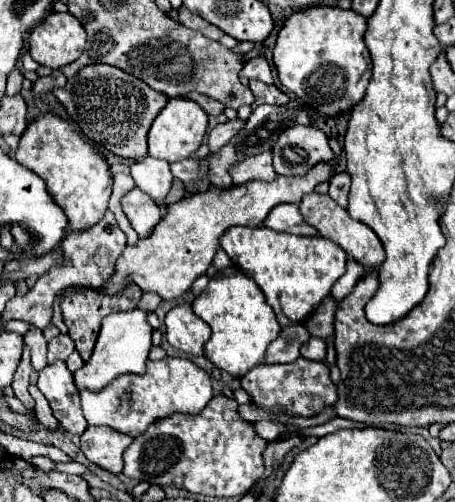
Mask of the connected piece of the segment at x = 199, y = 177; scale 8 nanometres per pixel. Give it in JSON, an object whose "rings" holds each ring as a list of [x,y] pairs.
{"rings":[[[189,158],[189,160],[183,160],[183,162],[173,162],[171,164],[171,172],[191,192],[203,192],[203,190],[209,188],[209,182],[207,182],[207,166],[201,164],[199,160]]]}

